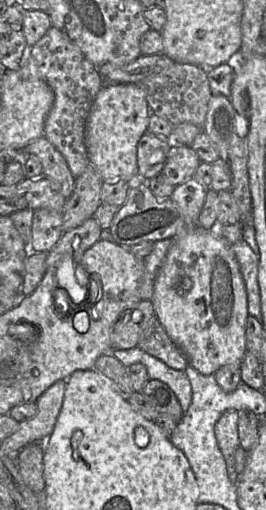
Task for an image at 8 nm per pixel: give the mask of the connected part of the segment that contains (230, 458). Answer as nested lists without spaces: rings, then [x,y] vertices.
[[[238,411],[225,412],[215,425],[219,448],[224,456],[228,476],[236,486],[236,451],[240,447]]]

